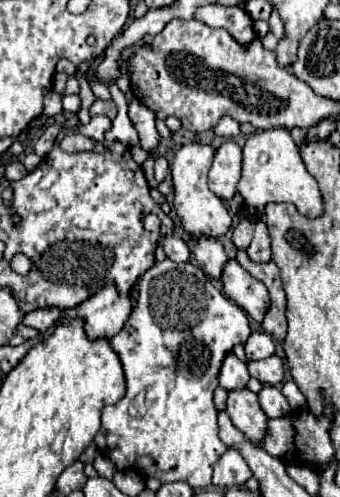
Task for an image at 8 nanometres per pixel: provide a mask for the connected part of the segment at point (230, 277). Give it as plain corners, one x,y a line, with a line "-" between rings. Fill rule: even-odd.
229,261
223,271
223,291
257,323
269,307
269,293
261,281
253,279
237,261

